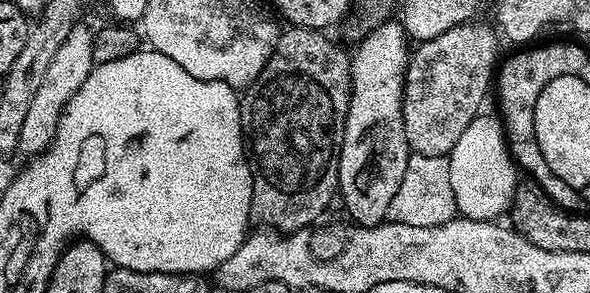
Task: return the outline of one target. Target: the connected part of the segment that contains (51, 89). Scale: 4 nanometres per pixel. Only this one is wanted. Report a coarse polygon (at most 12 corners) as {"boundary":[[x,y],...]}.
{"boundary":[[91,28],[62,39],[34,94],[17,154],[48,148],[94,68]]}

